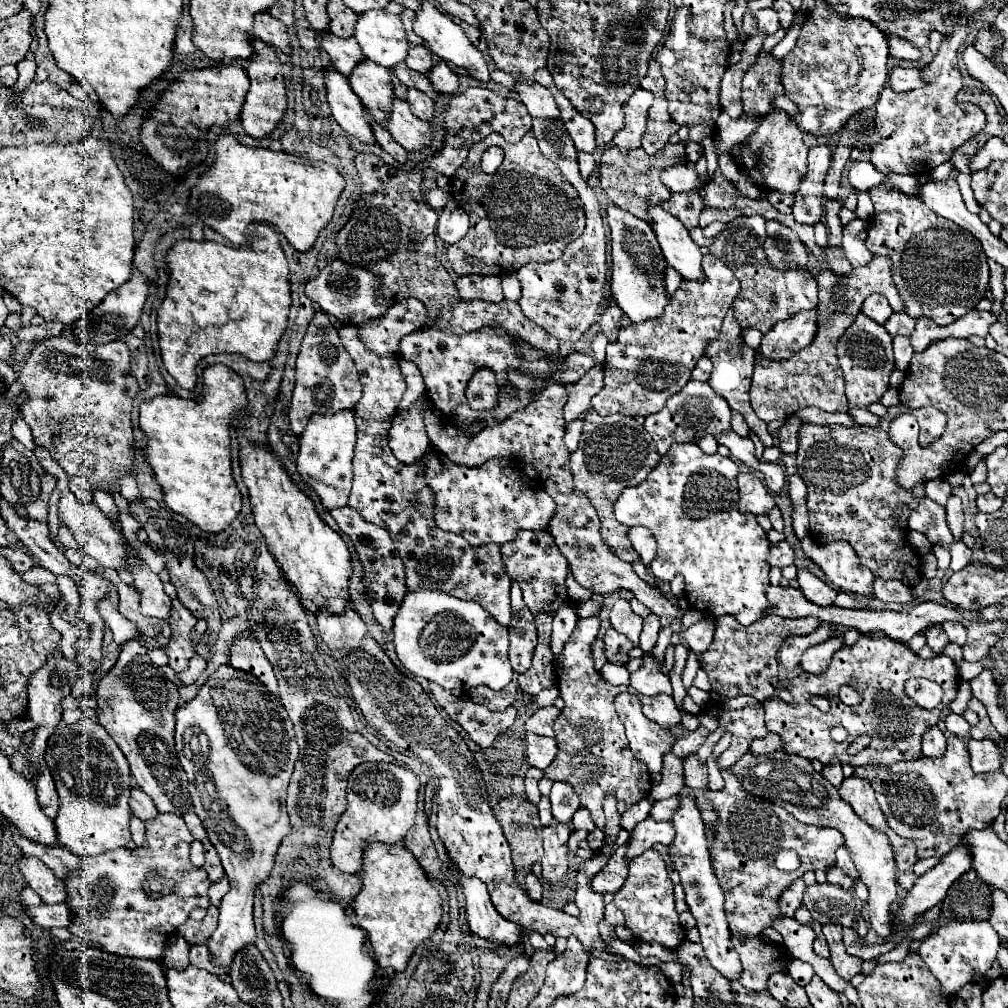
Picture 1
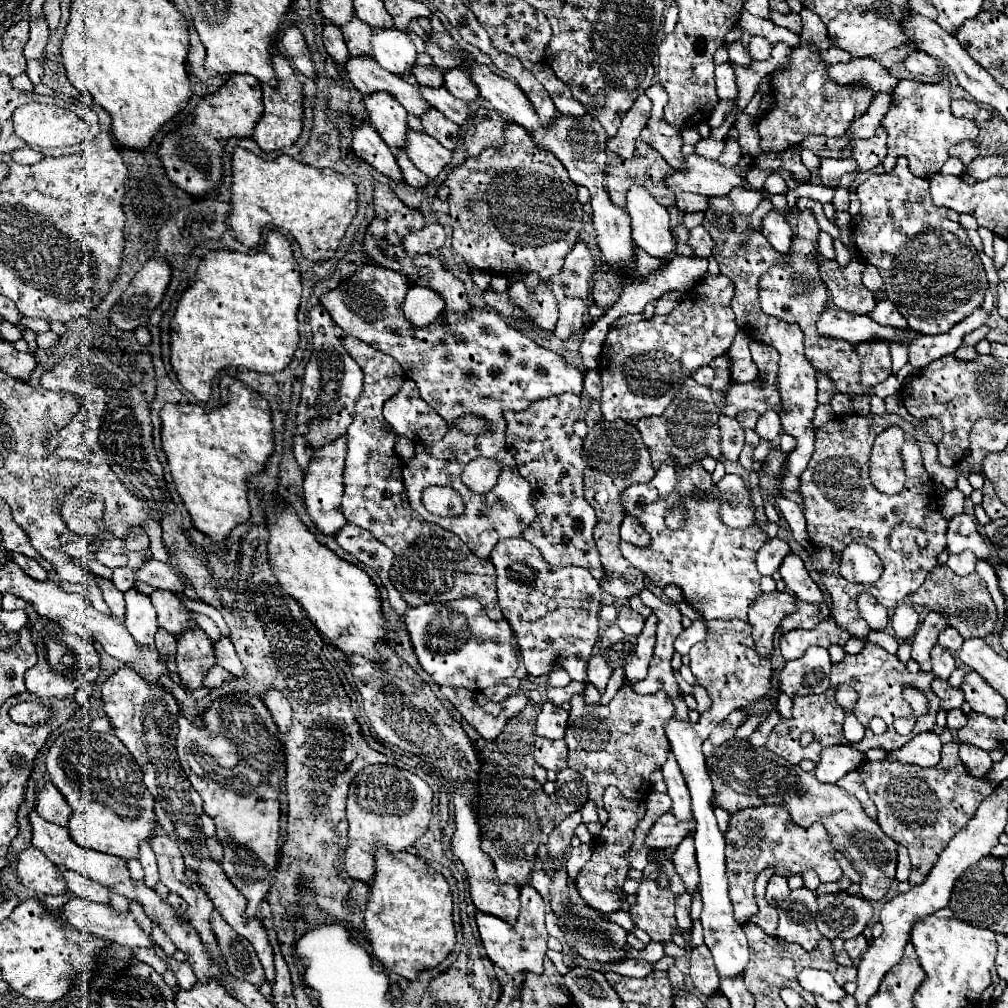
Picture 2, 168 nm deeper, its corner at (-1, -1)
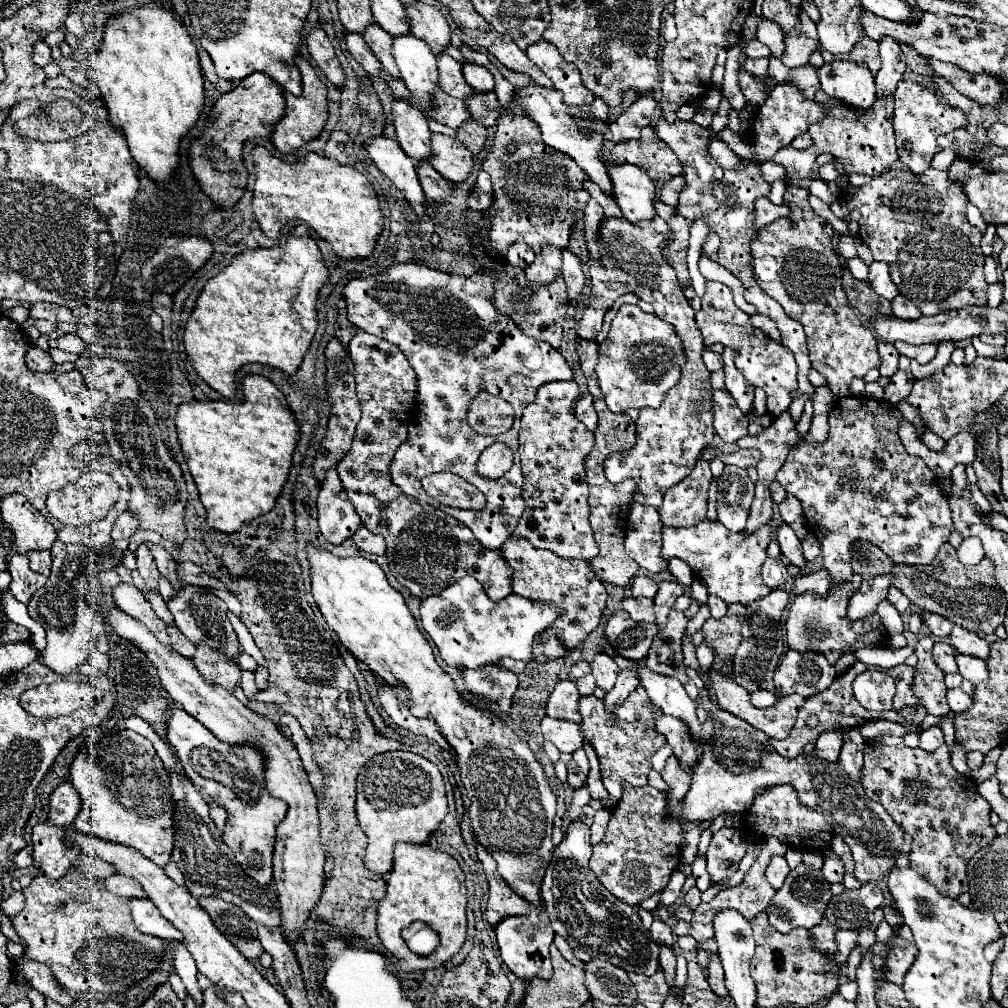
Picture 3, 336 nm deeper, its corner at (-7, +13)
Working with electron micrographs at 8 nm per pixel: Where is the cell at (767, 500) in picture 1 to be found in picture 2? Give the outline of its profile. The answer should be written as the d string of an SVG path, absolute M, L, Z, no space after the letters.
M725 474L719 484L721 492L721 522L729 528L747 528L755 522L749 488L737 474Z

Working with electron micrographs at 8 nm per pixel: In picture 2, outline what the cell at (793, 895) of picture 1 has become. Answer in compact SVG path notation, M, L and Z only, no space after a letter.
M775 874L775 876L769 880L769 884L767 884L767 902L769 902L771 906L777 906L789 892L791 892L791 890L789 890L789 886L787 886L787 880L785 880L783 876Z

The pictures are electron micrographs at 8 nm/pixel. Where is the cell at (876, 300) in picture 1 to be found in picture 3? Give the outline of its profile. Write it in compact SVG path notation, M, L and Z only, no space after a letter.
M901 294L895 296L895 300L891 302L891 310L893 310L895 316L899 316L903 320L915 320L915 318L921 316L919 308L913 302L909 302L905 296L901 296Z

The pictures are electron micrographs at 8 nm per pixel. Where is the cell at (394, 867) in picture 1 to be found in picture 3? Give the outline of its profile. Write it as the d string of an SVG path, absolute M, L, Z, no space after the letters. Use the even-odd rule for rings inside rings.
M399 842L395 846L393 868L387 876L387 894L377 908L377 934L383 946L393 956L399 958L399 966L405 972L437 968L443 962L451 960L451 956L457 954L465 942L465 936L467 936L465 904L467 904L465 876L461 866L449 854L441 850L433 850L429 844ZM415 920L425 922L439 934L441 942L435 948L435 952L429 956L419 956L411 952L405 940L401 938L401 930L413 924Z

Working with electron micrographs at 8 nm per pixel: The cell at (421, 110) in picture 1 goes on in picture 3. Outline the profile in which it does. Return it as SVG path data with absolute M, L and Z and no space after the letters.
M467 120L463 128L455 130L455 138L461 144L465 144L465 148L469 148L473 154L479 154L479 150L485 146L485 140L487 140L487 128L477 124L475 120Z

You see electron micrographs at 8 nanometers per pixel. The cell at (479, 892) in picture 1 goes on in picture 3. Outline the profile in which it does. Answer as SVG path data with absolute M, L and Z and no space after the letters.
M543 902L539 906L531 906L531 912L527 916L511 916L511 918L501 920L495 926L495 934L497 934L501 958L509 966L509 970L513 974L517 974L519 978L525 978L525 980L531 980L535 976L539 976L539 978L551 978L553 970L551 970L549 946L553 942L555 932L549 926L547 912L543 910Z

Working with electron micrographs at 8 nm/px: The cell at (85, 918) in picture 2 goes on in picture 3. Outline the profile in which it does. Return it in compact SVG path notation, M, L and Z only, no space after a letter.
M129 898L127 900L129 908L131 908L131 916L133 916L133 924L135 928L139 928L139 932L143 934L151 934L163 940L183 940L183 934L169 922L165 920L159 910L155 908L155 904L149 898Z

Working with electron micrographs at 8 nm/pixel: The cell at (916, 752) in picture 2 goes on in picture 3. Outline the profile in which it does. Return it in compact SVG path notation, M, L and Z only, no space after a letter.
M939 726L919 732L919 748L927 750L927 752L935 752L941 744L943 744L943 732Z

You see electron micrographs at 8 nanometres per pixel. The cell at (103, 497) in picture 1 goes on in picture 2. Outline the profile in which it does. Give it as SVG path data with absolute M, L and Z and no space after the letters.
M131 528L131 534L125 540L125 546L127 546L127 550L133 550L133 552L147 552L149 550L149 538L147 538L145 530L143 528Z

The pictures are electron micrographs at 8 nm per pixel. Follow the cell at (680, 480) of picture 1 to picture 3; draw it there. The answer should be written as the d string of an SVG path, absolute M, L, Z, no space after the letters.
M703 520L693 528L667 528L663 526L663 560L679 558L687 562L693 570L693 576L707 586L709 594L719 596L725 604L749 604L761 596L769 594L769 586L761 580L761 566L767 558L765 550L773 538L773 528L763 524L755 532L729 532L719 524L719 520Z

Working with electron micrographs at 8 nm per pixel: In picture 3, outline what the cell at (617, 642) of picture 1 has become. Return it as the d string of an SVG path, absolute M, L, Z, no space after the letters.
M625 610L615 612L605 626L607 642L615 648L619 656L625 656L627 660L645 658L655 634L655 624L633 622Z

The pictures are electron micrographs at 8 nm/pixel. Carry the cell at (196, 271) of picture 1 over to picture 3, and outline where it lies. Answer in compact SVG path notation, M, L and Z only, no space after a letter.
M303 224L295 226L287 234L283 246L257 248L257 250L247 248L241 254L233 256L233 260L227 264L225 270L221 270L215 278L207 280L201 294L197 296L195 308L189 314L185 326L183 344L195 372L225 398L233 398L237 394L235 372L243 364L261 362L279 368L285 374L295 374L317 330L315 300L325 280L327 280L327 268L323 264L321 252L315 240L311 240L307 226Z

